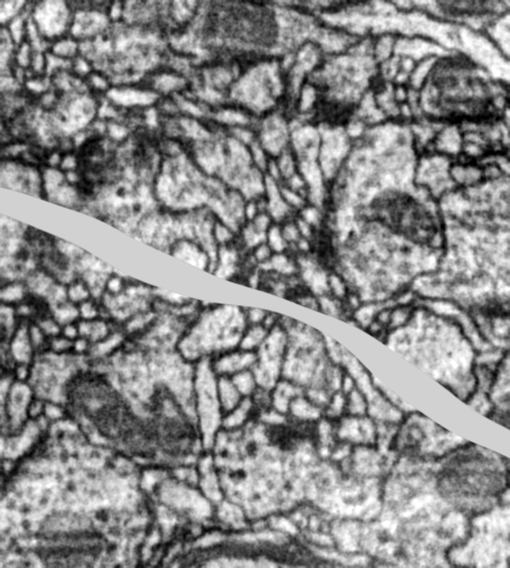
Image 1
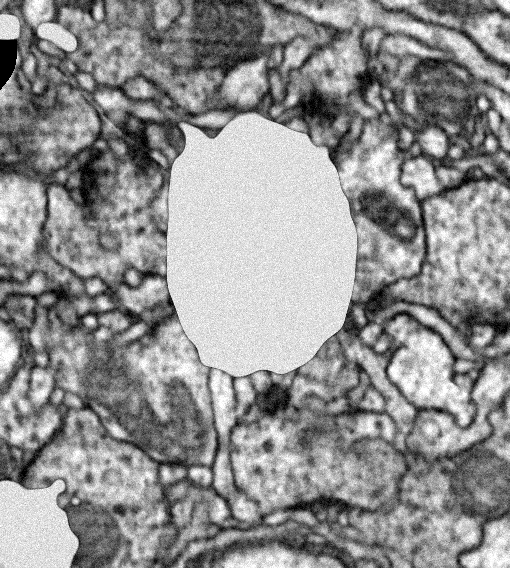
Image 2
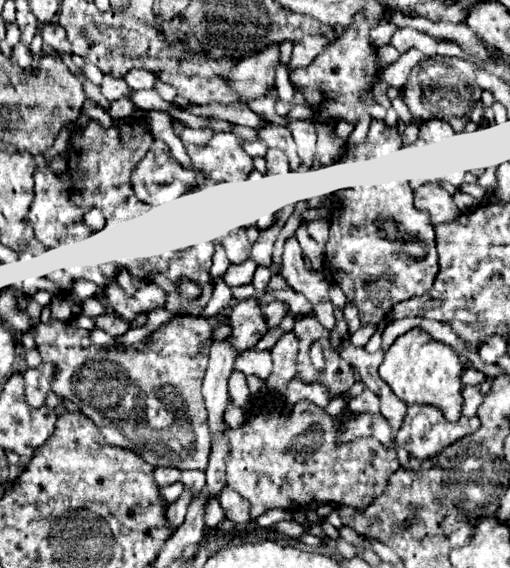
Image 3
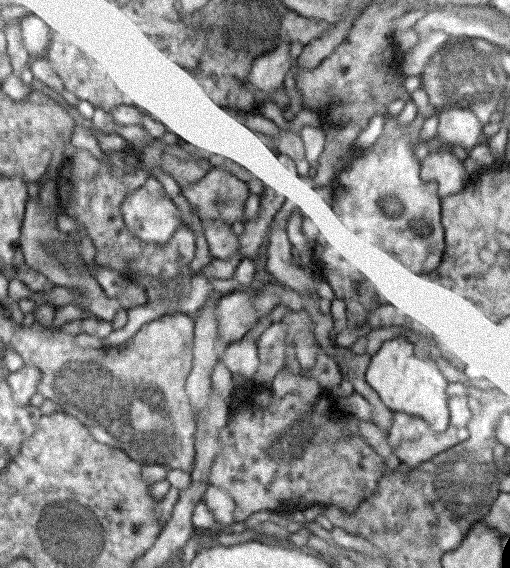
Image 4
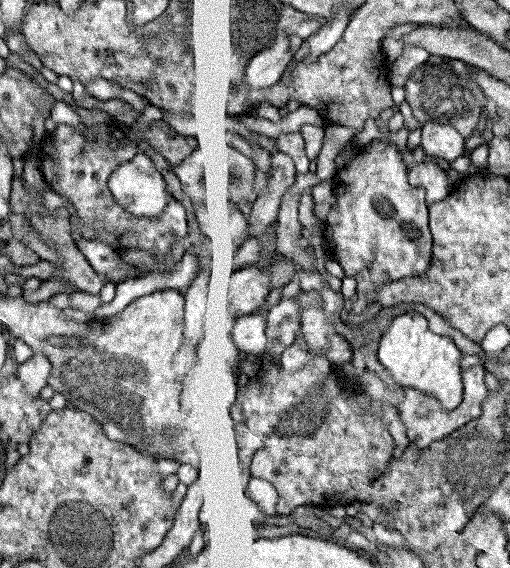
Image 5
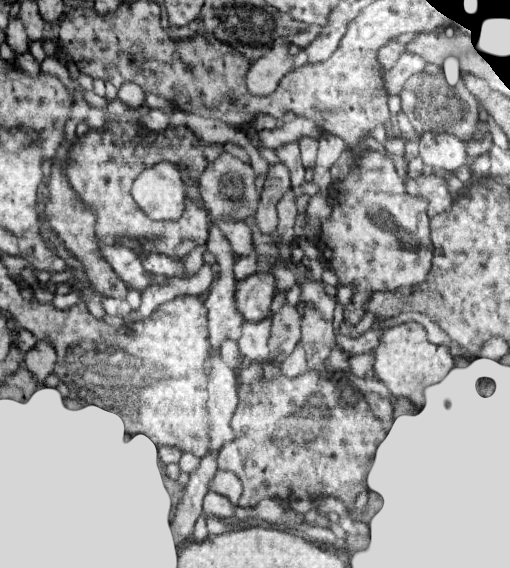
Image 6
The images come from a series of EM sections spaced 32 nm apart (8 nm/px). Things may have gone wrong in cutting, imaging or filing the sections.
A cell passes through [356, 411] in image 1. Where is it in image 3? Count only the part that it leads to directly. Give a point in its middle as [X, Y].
[367, 403]

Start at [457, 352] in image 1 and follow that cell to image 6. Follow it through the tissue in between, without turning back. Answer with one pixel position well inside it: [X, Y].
[423, 372]

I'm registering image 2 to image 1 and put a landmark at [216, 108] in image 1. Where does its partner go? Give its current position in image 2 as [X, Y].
[198, 115]

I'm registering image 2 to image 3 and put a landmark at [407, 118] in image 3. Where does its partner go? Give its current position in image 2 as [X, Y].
[401, 122]

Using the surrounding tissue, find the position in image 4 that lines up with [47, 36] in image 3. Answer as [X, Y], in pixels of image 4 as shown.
[38, 71]

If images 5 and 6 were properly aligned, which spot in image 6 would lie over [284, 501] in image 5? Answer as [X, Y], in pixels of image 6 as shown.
[250, 495]

